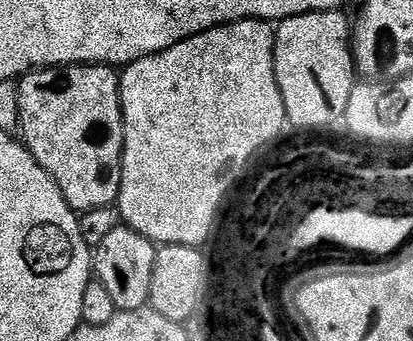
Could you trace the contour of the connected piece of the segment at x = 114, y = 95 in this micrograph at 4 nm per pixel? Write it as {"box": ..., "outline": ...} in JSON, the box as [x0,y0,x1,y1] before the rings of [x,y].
{"box":[18,65,123,211],"outline":[[[65,65],[58,69],[36,69],[33,73],[26,73],[18,78],[19,88],[19,126],[23,131],[21,140],[29,152],[41,163],[41,167],[55,180],[61,195],[69,203],[69,207],[76,211],[86,211],[97,207],[109,207],[119,200],[121,191],[121,171],[123,170],[123,104],[119,98],[120,74],[110,65]]]}

